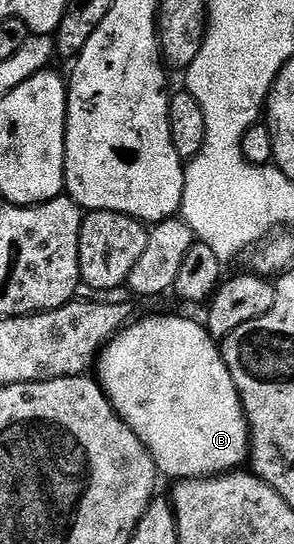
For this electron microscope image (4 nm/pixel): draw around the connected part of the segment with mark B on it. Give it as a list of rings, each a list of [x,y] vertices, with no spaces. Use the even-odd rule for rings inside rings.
[[[146,317],[143,321],[134,321],[118,330],[106,345],[102,346],[101,352],[96,358],[98,374],[96,380],[110,401],[111,408],[117,413],[118,418],[133,433],[142,440],[142,446],[154,461],[154,468],[163,478],[174,477],[175,482],[196,479],[197,477],[216,477],[219,473],[228,473],[239,468],[241,461],[245,462],[248,457],[248,426],[246,416],[242,410],[242,404],[234,390],[232,379],[228,375],[225,363],[222,362],[222,354],[215,338],[206,331],[206,326],[201,320],[189,321],[186,317]]]

